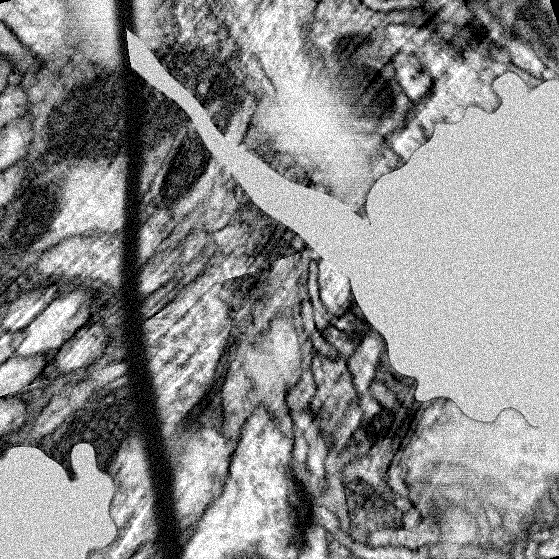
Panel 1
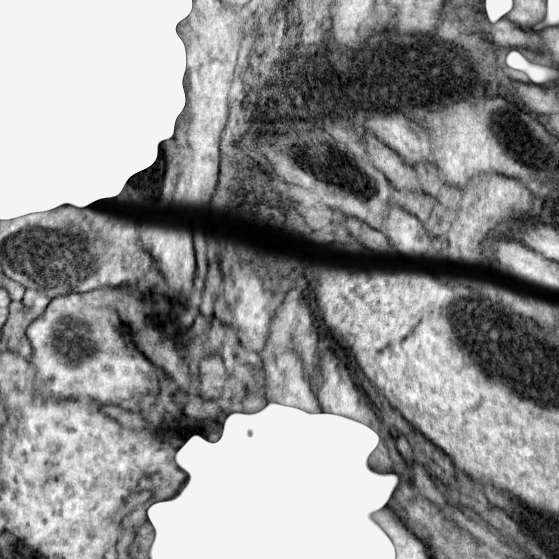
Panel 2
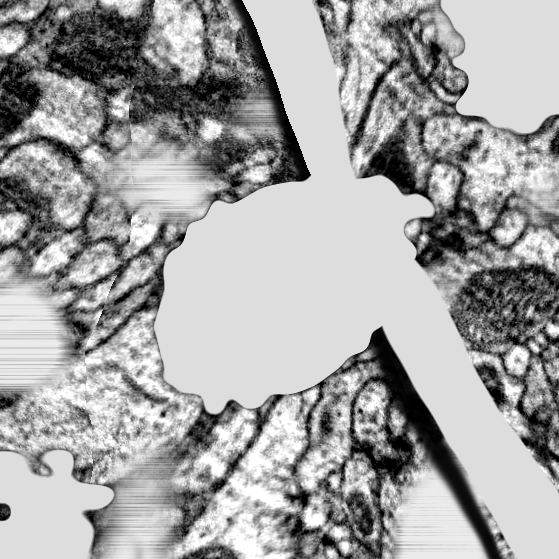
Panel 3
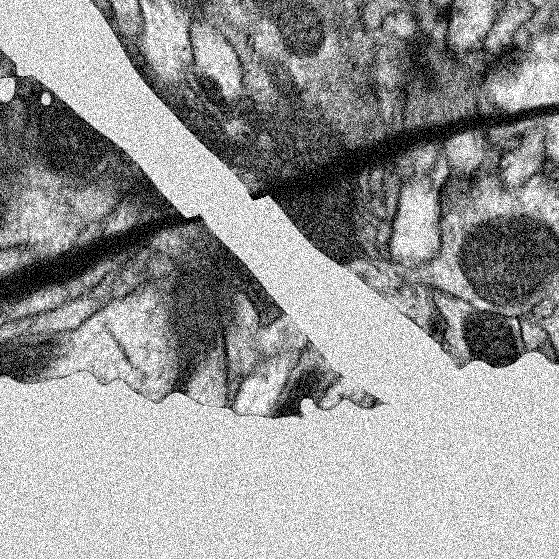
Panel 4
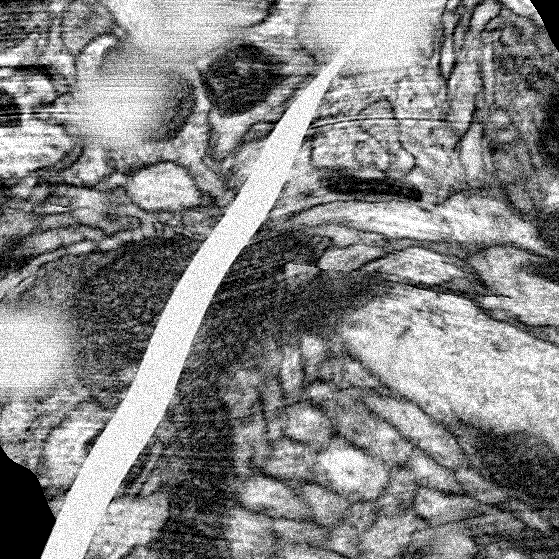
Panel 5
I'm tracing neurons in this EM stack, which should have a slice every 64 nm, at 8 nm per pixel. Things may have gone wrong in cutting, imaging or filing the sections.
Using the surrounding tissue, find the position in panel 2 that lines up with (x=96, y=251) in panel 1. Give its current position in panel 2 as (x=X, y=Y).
(x=471, y=197)

